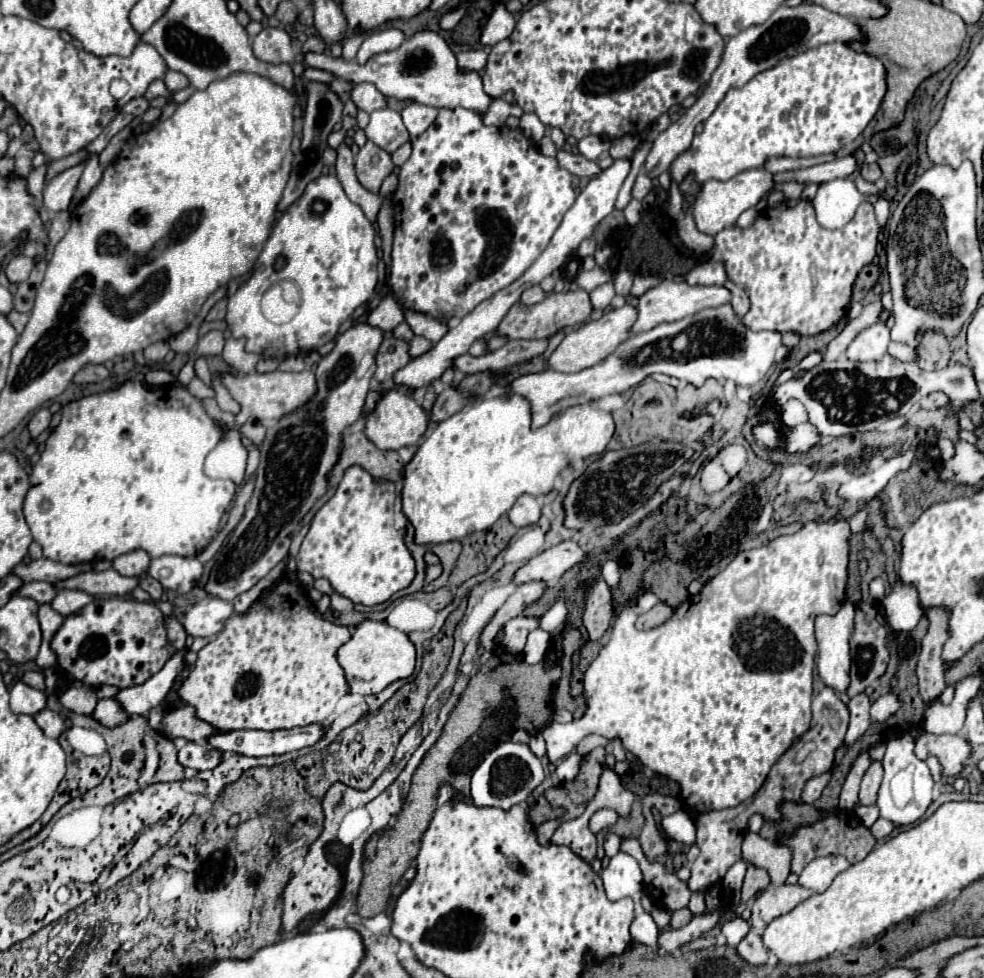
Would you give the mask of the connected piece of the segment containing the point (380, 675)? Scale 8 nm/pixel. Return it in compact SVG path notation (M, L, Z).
M366 619L352 631L350 641L338 649L336 659L344 669L350 693L372 695L380 693L386 685L390 685L396 679L410 677L416 663L416 651L406 633L386 625L384 621Z

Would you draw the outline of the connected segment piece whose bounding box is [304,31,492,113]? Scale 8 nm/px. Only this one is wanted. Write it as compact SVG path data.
M432 31L416 33L414 37L406 39L398 49L390 53L374 55L372 59L368 59L366 65L358 65L342 57L332 57L332 55L312 53L312 51L304 53L304 63L312 69L328 71L344 81L352 81L352 83L368 81L376 85L376 89L386 97L412 99L422 105L432 105L436 109L460 105L484 113L492 101L492 97L488 97L482 89L482 77L478 73L460 73L456 67L456 57L450 51L448 43L438 33Z

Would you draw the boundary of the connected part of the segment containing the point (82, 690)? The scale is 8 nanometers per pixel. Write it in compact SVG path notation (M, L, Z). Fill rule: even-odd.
M81 686L69 688L64 694L60 695L60 703L78 715L92 715L98 698L96 690L92 687Z

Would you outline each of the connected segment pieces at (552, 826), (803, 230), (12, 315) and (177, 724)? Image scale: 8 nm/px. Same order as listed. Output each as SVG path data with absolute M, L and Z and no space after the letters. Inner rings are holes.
M560 821L542 823L542 825L536 829L536 833L538 833L538 843L540 843L540 845L548 845L548 843L550 843L550 837L554 835L554 831L556 831L558 825L560 825Z
M784 199L778 207L762 209L752 229L728 227L720 231L708 257L720 261L728 279L746 289L750 311L740 317L744 327L818 335L846 315L856 275L876 257L878 229L874 207L868 201L860 203L846 227L828 231L818 225L810 201Z
M12 309L8 315L8 321L12 323L12 327L16 329L16 333L22 333L22 329L24 329L24 325L28 323L28 313L20 313L20 311L16 311L16 309Z
M188 705L174 709L170 713L164 713L162 723L164 723L164 729L168 731L168 735L186 737L188 741L196 741L196 743L200 743L216 733L216 729L212 725L204 723L202 719L196 719L196 713Z

